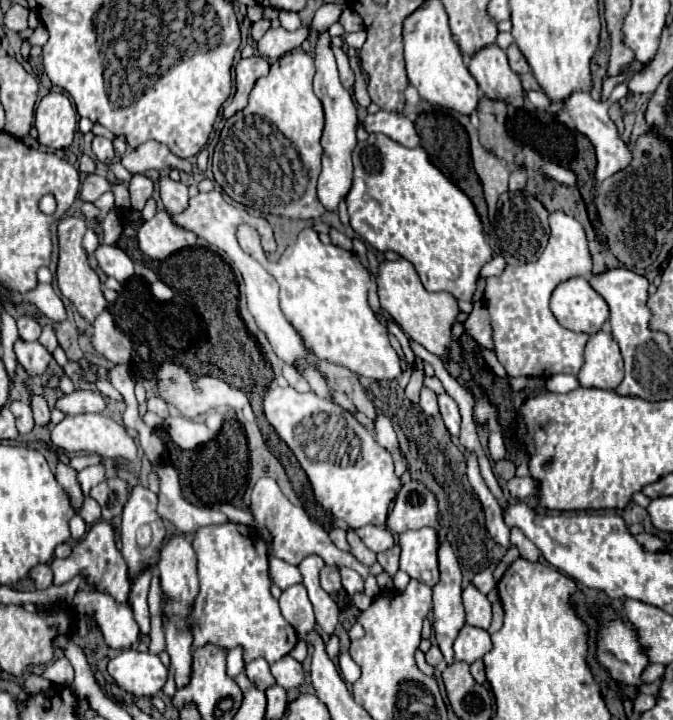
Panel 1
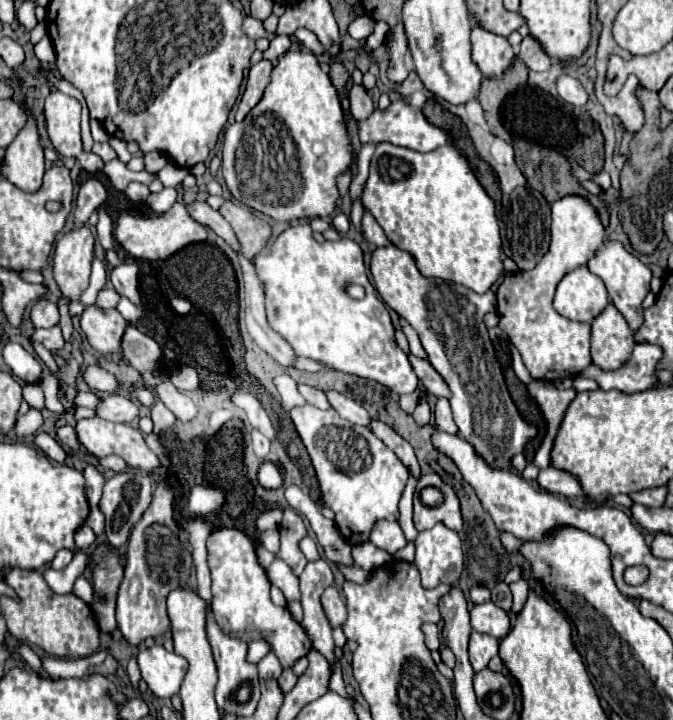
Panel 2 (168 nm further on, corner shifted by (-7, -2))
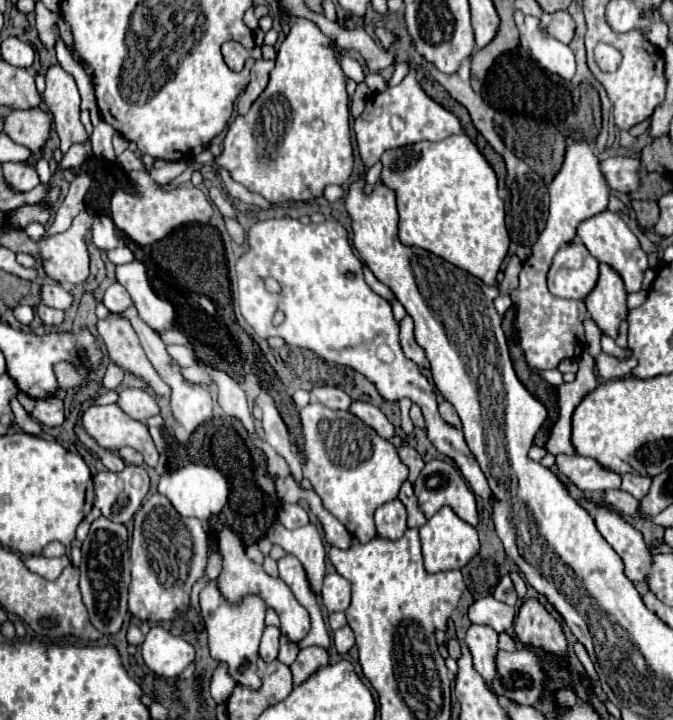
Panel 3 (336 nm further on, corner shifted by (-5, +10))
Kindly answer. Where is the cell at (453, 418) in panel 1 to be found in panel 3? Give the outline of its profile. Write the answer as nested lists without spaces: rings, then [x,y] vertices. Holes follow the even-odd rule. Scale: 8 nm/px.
[[[405,316],[401,322],[401,348],[409,360],[413,360],[419,368],[429,370],[429,360],[425,356],[425,350],[415,342],[413,336],[413,320],[411,316]]]

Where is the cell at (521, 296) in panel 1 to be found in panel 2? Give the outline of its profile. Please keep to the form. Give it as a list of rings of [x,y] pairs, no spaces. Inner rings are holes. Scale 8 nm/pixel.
[[[569,194],[555,200],[551,206],[551,244],[547,254],[533,270],[507,276],[497,290],[499,328],[519,350],[523,364],[535,380],[555,382],[559,378],[575,378],[591,364],[591,326],[587,322],[573,322],[559,316],[551,302],[559,280],[577,266],[587,264],[603,244],[603,236],[605,228],[601,218],[585,196]]]

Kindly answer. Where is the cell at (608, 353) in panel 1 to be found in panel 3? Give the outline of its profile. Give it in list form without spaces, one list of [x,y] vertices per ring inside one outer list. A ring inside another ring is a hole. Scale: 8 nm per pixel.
[[[599,264],[599,272],[599,282],[585,298],[585,306],[599,330],[609,338],[617,338],[621,322],[627,320],[629,314],[627,292],[613,268]]]

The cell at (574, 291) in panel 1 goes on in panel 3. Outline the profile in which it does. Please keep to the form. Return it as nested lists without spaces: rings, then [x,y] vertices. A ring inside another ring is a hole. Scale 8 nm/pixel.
[[[579,240],[563,246],[549,270],[549,292],[559,298],[583,300],[595,288],[599,278],[599,262]]]

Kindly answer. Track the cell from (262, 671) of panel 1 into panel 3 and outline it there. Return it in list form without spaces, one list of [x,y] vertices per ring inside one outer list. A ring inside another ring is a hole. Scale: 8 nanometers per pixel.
[[[267,626],[265,632],[263,632],[263,638],[261,638],[261,648],[259,648],[259,656],[265,660],[265,662],[273,662],[279,654],[279,628],[275,626]]]

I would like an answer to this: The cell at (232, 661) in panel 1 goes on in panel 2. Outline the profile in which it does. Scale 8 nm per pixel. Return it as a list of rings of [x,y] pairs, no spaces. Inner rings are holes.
[[[257,640],[257,642],[251,642],[249,644],[249,662],[259,662],[267,652],[269,652],[271,648],[269,648],[269,644],[267,644],[267,640]]]

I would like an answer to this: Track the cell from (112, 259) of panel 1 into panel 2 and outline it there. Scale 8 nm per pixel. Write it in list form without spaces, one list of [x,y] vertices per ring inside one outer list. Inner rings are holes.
[[[125,262],[123,266],[113,268],[111,282],[113,282],[113,288],[121,296],[127,296],[135,304],[141,302],[141,294],[139,294],[139,268],[137,268],[135,262]]]

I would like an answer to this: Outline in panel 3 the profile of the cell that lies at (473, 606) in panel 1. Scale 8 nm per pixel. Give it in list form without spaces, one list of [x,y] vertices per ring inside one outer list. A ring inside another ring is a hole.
[[[485,596],[475,600],[469,606],[469,620],[473,624],[487,624],[495,632],[507,632],[513,626],[515,620],[515,610],[509,604],[503,604],[495,600],[493,596]]]

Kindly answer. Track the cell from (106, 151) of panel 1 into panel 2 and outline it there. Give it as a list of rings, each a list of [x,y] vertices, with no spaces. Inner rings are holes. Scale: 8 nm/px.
[[[95,142],[95,146],[93,146],[93,152],[97,154],[97,156],[101,156],[105,162],[109,162],[109,160],[113,160],[113,158],[117,158],[117,154],[115,154],[115,150],[109,146],[109,142]]]

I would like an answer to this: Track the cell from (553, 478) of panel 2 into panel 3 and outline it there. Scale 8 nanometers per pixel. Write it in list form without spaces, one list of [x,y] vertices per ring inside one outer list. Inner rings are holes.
[[[559,454],[555,464],[557,464],[557,470],[565,474],[581,490],[607,492],[621,486],[621,476],[605,470],[593,458],[585,458],[577,454]]]

